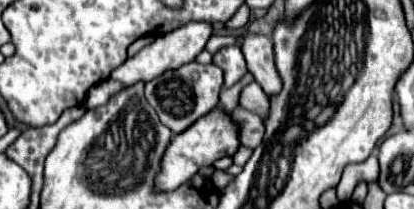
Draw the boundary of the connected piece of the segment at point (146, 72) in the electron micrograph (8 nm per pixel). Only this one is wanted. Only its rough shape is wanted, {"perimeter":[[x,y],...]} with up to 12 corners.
{"perimeter":[[189,22],[111,72],[123,84],[149,82],[195,60],[213,28]]}

